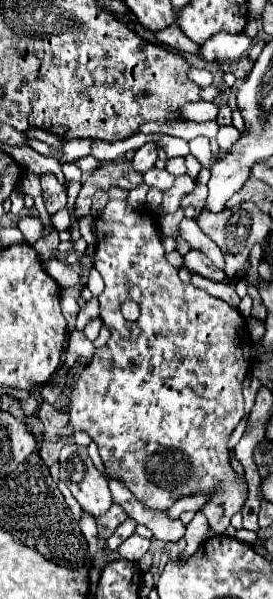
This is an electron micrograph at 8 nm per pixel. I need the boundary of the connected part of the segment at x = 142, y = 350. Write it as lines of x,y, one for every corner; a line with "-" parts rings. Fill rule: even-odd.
110,187
108,189
108,205
100,211
100,215
96,217
96,237
98,237
98,243
96,243
96,263
94,267
100,271
100,275
104,277
104,291
102,295
98,297
100,301
100,319
102,323
110,329
110,339
104,347
96,349
94,357
90,359
90,363
86,365
86,369
82,371
80,379
76,381
74,389
72,389
72,395
70,395
70,421
64,429
58,431
58,437
60,439
68,439
72,437
74,433
78,431
86,431
94,443
98,445
98,451
100,451
100,457
106,465
106,473
110,477
116,477
120,481
124,481
128,485
128,489
136,495
138,501
142,501
146,507
150,509
168,509
172,507
172,503
180,497
180,491
186,491
188,495
192,493
198,493
198,491
210,491
212,493
212,501
202,509
202,513
206,515
208,519
208,525
218,533
222,535
224,529
230,525
230,517
242,509
244,505
244,499
246,499
246,483
244,479
238,479
234,475
234,469
230,465
230,457
228,457
228,449
226,449
226,443
232,435
232,431
236,429
238,421
242,419
244,415
244,399
242,399
242,379
248,375
250,371
250,365
252,365
252,353
250,353
250,333
244,325
244,319
242,315
230,307
228,303
224,303
222,299
216,299
212,295
208,295
206,291
194,287
192,283
182,283
180,277
178,277
178,269
172,267
168,261
166,261
166,251
162,247
162,237
160,237
160,231
158,231
158,223
156,223
156,217
150,213
150,211
144,211
144,209
132,209
128,203
126,203
126,197
128,197
128,189
122,189
122,187
-
124,301
136,301
140,305
140,317
136,321
126,321
120,313
120,305

